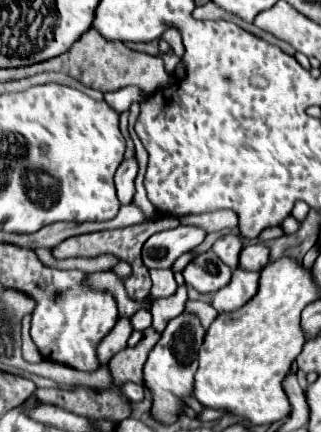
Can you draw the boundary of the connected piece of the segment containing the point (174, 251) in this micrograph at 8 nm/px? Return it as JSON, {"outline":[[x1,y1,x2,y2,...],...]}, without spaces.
{"outline":[[182,224,172,230,156,232,150,240,146,240,142,248,142,260,150,270,152,268,172,268,172,264,182,254,202,244,204,236,206,236,206,230,198,226,182,226]]}

